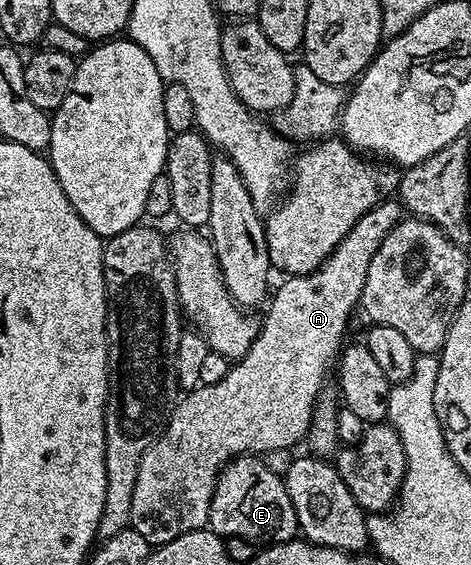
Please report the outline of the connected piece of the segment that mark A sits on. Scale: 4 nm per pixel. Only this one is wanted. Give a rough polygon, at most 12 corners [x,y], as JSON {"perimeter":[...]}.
{"perimeter":[[381,201],[286,276],[247,355],[188,390],[140,460],[130,528],[208,524],[234,457],[306,440],[367,267]]}

